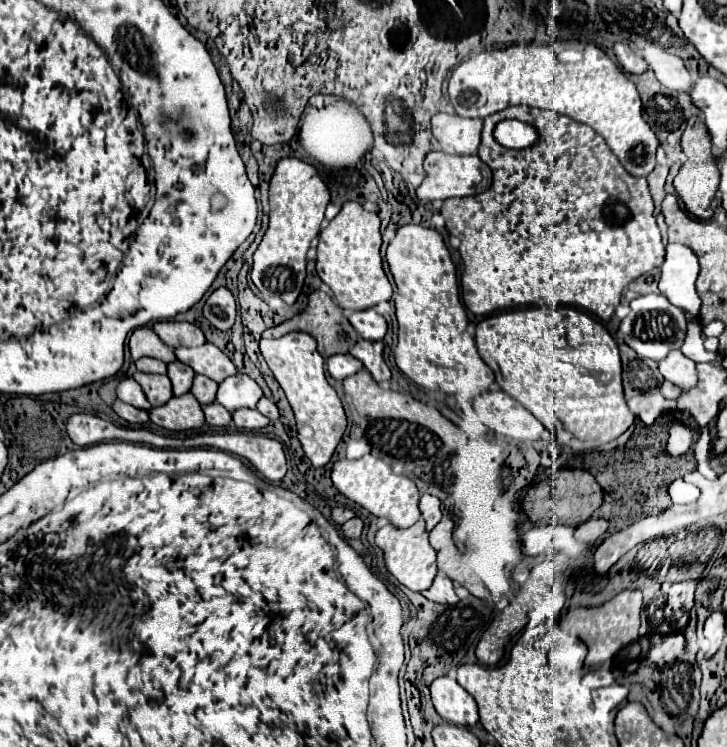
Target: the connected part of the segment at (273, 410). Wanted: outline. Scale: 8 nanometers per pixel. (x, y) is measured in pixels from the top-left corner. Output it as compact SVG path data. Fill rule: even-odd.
M265 396L259 400L257 410L259 410L263 416L267 416L269 420L279 420L279 410L277 410L277 406L275 406L269 398L265 398Z

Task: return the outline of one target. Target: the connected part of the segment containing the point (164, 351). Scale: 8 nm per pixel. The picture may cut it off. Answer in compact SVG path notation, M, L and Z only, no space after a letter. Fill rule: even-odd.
M137 328L137 330L131 334L131 338L129 338L129 348L131 348L133 360L139 360L139 358L143 358L143 356L159 358L159 360L163 360L165 364L177 360L173 348L169 348L167 344L163 344L161 338L159 338L151 328Z

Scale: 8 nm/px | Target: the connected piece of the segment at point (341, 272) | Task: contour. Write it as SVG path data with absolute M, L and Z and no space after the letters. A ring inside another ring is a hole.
M345 202L341 212L321 230L317 246L317 274L333 290L335 300L345 310L367 310L391 300L393 286L381 266L379 216L363 210L357 202Z

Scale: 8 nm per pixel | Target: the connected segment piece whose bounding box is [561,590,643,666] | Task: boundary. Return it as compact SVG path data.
M623 590L609 602L597 606L597 608L577 608L561 618L561 626L565 624L569 630L573 630L589 648L589 654L585 658L587 666L597 666L611 656L615 656L623 646L637 640L639 636L639 624L641 624L641 608L643 608L643 594L641 590Z

